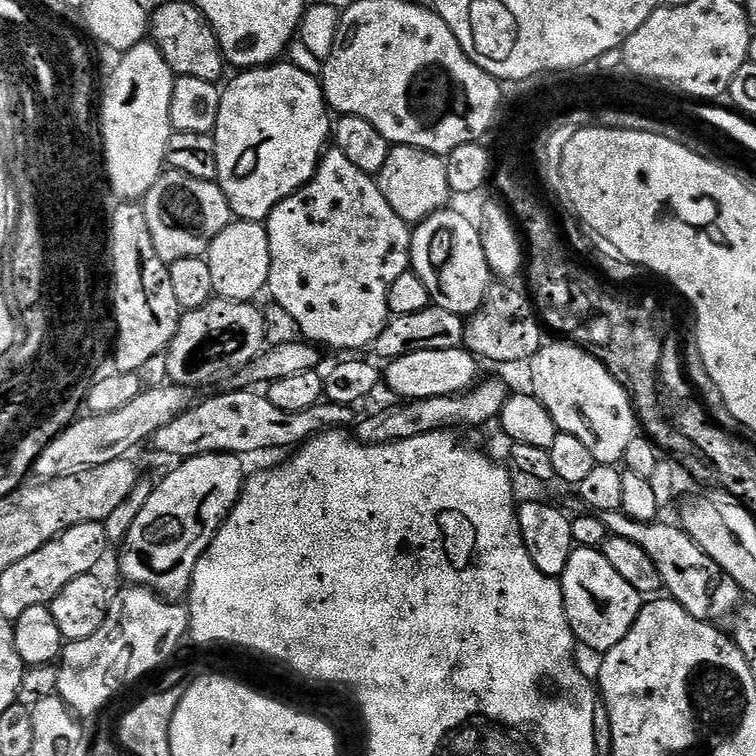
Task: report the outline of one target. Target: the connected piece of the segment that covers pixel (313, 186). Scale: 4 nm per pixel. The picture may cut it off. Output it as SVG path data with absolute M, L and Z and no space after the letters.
M335 146L329 147L320 157L320 165L316 167L314 178L310 178L306 186L290 194L290 198L274 206L274 210L267 218L266 227L270 242L270 278L266 292L267 295L272 295L269 296L271 303L282 306L282 310L287 310L294 317L294 322L298 322L301 337L309 344L315 344L324 350L333 348L336 352L348 352L344 354L360 354L363 353L360 352L363 348L371 349L378 334L382 334L390 319L388 311L390 286L394 286L394 282L398 282L398 278L402 278L402 274L409 271L412 263L412 228L402 218L398 218L398 214L394 214L394 206L386 202L379 183L362 170L358 170L358 166L354 166L354 162L350 162L350 158L342 154L342 150L338 150Z

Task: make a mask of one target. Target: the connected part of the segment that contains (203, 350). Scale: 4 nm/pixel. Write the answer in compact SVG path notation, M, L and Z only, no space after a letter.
M213 298L206 306L184 312L168 345L168 378L171 383L199 390L203 384L231 377L265 351L264 313L252 302Z

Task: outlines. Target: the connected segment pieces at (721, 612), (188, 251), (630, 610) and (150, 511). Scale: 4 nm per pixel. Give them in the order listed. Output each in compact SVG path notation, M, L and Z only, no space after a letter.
M621 511L605 512L603 517L611 535L630 538L630 542L642 546L642 550L650 554L654 566L658 566L661 585L666 592L668 588L667 595L678 601L690 614L694 614L694 618L720 622L723 616L728 618L735 613L742 600L738 582L734 582L734 578L730 578L730 574L726 574L726 570L722 570L722 566L718 566L718 562L714 562L710 554L706 554L706 550L702 550L702 546L698 546L683 528L675 523L638 522Z
M171 170L161 172L158 182L154 182L152 189L142 197L142 203L154 250L158 250L158 258L162 258L167 265L178 262L178 258L204 256L214 238L218 238L218 234L222 234L222 230L226 230L226 226L234 219L232 207L228 205L226 194L219 184L202 178L190 178L190 174Z
M573 547L570 562L566 562L566 570L559 582L572 635L583 647L585 644L590 651L603 654L626 638L640 613L642 594L634 590L610 562L606 562L601 549Z
M215 452L201 456L189 456L181 459L180 464L161 484L152 489L146 506L142 506L142 514L130 526L130 534L122 541L124 548L120 552L120 572L127 583L132 586L151 588L153 592L164 598L183 597L187 593L194 574L194 566L206 554L210 542L224 525L224 520L232 513L232 507L240 500L244 490L246 471L245 461L239 456L231 456L228 452Z

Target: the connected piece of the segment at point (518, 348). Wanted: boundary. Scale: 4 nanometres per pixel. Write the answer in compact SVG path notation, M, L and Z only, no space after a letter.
M508 282L493 283L480 308L467 317L463 345L471 354L498 364L527 363L543 347L545 329L533 301L512 287L516 286Z

